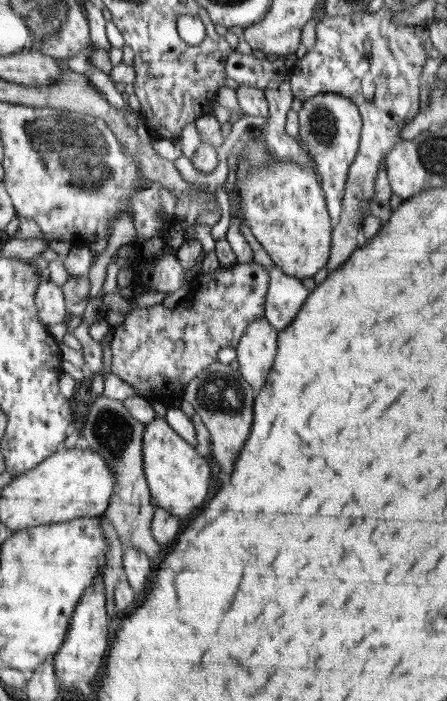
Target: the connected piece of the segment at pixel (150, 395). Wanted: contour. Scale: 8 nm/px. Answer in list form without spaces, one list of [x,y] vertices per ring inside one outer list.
[[[254,260],[246,264],[237,262],[230,268],[219,266],[214,271],[200,271],[194,277],[190,292],[177,302],[174,309],[168,308],[165,302],[147,308],[134,308],[114,330],[111,338],[112,378],[134,386],[138,397],[147,402],[158,400],[166,404],[167,409],[176,407],[176,402],[183,400],[187,382],[217,360],[218,350],[226,346],[236,349],[247,326],[259,318],[265,318],[265,303],[271,280],[269,273],[269,270]]]

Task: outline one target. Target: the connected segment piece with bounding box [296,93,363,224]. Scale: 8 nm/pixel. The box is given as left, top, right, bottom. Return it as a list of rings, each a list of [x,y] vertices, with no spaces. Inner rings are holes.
[[[320,93],[307,98],[298,112],[299,128],[296,136],[308,152],[315,170],[323,182],[324,195],[327,196],[331,222],[337,223],[343,212],[343,197],[347,190],[347,178],[352,161],[358,156],[358,140],[363,120],[360,110],[348,97],[338,93]]]

